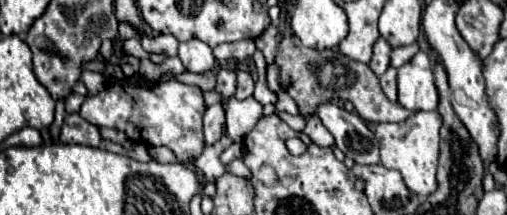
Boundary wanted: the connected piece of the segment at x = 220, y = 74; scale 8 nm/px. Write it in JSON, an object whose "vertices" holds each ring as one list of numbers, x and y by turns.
{"vertices":[[219,68,215,72,215,88,213,92,221,94,221,104,223,108,227,108,227,100,235,96,235,88,237,88,237,80,235,80,235,72,229,68]]}

